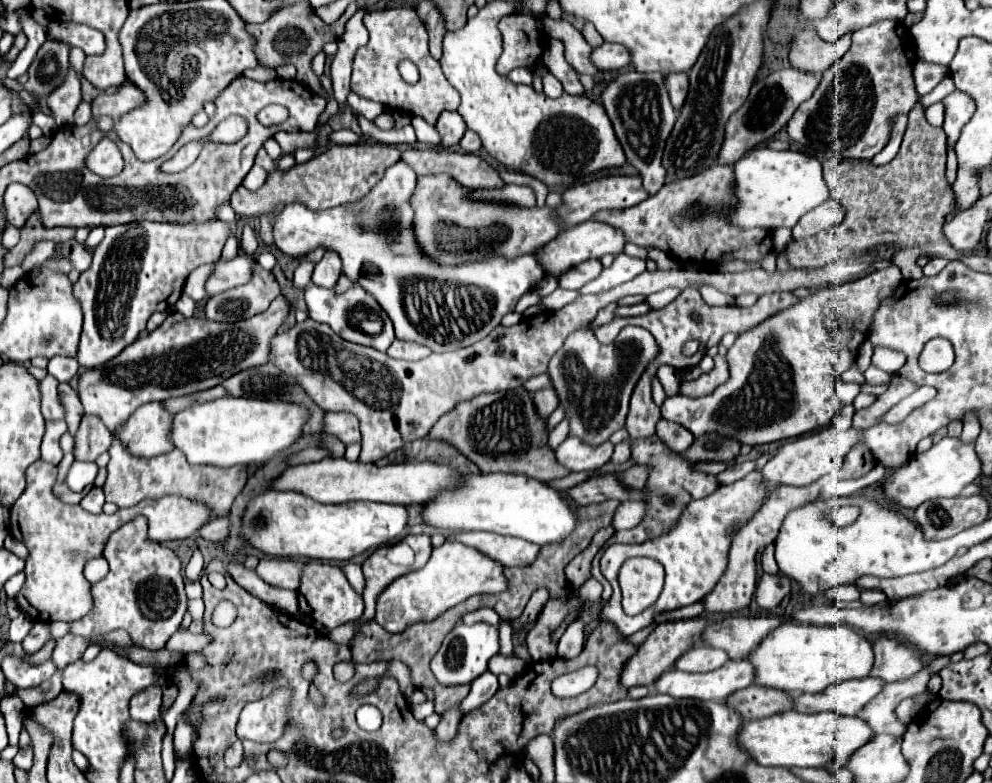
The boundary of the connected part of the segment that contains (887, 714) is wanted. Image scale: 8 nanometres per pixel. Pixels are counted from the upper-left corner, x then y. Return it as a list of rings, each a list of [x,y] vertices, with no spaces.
[[[933,656],[933,660],[921,672],[913,674],[909,680],[885,684],[885,690],[875,698],[875,702],[865,706],[865,710],[861,710],[861,714],[857,714],[857,716],[861,720],[865,720],[873,728],[875,734],[887,732],[887,734],[903,736],[905,728],[897,726],[893,710],[897,708],[897,704],[903,698],[913,698],[917,694],[925,692],[929,678],[933,674],[937,674],[939,670],[943,670],[945,666],[949,666],[949,656]]]

